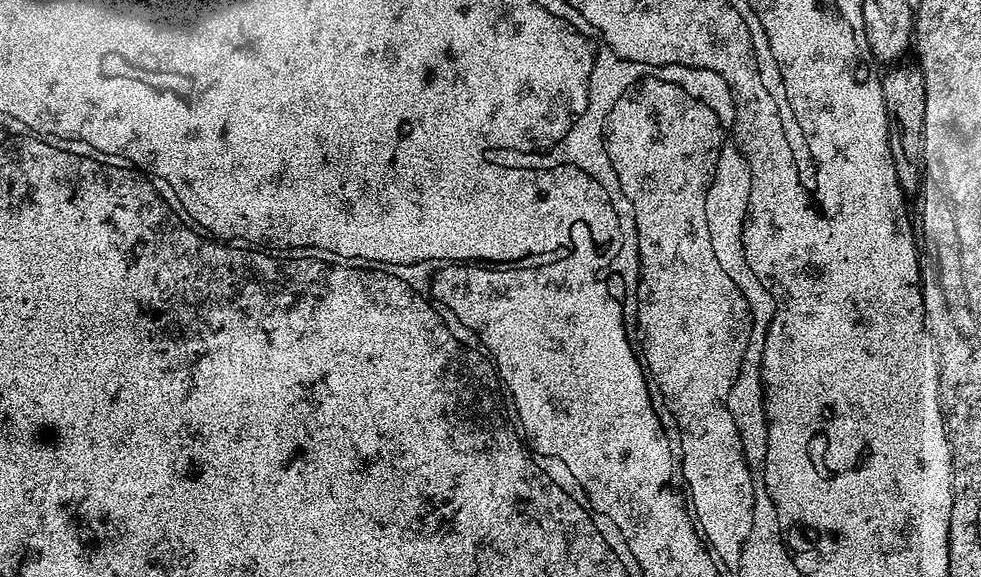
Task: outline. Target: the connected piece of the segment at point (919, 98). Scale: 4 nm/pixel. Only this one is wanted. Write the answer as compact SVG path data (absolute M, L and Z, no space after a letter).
M900 62L883 73L880 85L888 115L888 141L890 154L894 158L894 170L898 174L900 189L906 194L919 193L924 175L924 135L926 134L926 82L919 63Z

